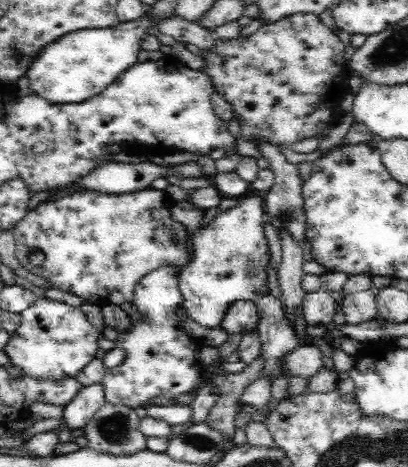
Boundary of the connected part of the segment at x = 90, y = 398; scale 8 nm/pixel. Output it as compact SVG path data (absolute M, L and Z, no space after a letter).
M102 382L91 384L79 390L77 396L62 408L62 420L70 430L85 426L93 418L94 412L106 403L106 393Z

